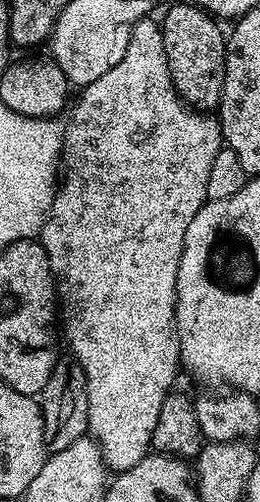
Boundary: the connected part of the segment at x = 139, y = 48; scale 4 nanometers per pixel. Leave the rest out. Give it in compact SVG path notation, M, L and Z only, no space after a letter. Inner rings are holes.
M146 17L135 24L127 50L115 68L104 72L94 83L86 84L79 94L81 95L78 96L77 103L76 98L72 103L74 106L73 115L69 118L70 126L66 125L63 130L63 166L69 171L66 174L64 171L57 193L53 195L49 214L41 226L39 241L45 255L49 257L49 267L53 273L59 303L59 322L60 325L65 325L63 338L64 341L65 338L69 341L69 346L77 357L76 365L87 388L88 433L100 446L106 467L110 471L120 472L135 468L135 464L139 464L139 460L150 453L155 424L159 424L159 408L163 408L163 400L174 389L173 381L177 378L177 370L179 371L179 339L175 333L179 256L183 250L183 236L187 236L187 224L191 224L195 212L199 212L199 208L207 201L207 176L215 160L215 152L223 148L223 139L216 117L186 106L175 92L171 84L171 72L167 72L167 56L163 52L161 28L152 17Z

